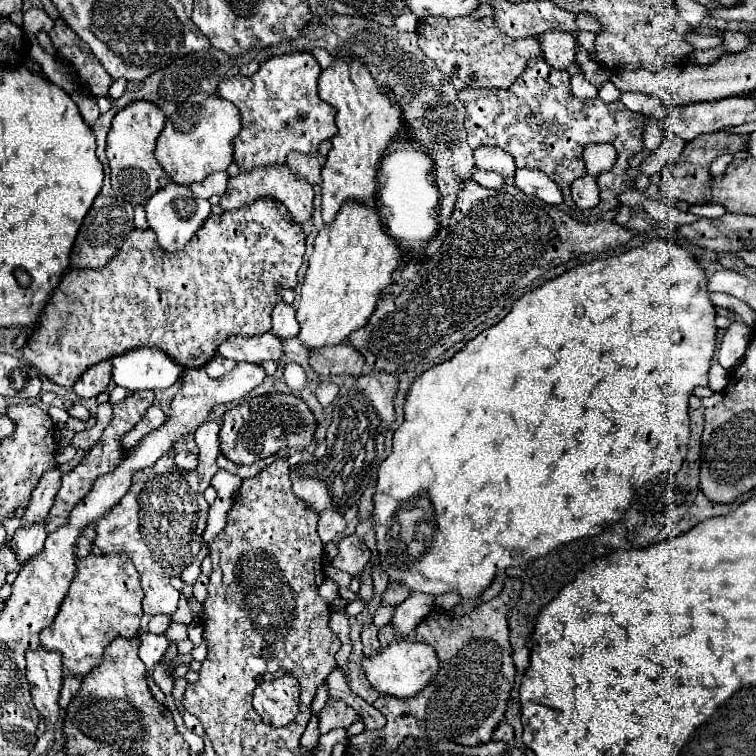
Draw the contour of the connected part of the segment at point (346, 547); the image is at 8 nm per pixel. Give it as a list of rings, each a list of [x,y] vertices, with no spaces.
[[[349,535],[349,537],[341,539],[337,549],[339,549],[339,553],[333,559],[333,567],[349,573],[351,577],[359,575],[371,557],[369,547],[357,535]]]

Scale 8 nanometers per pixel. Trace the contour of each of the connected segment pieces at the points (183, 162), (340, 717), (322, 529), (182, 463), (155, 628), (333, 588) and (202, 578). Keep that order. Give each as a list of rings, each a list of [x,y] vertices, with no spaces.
[[[195,93],[185,99],[167,119],[165,129],[157,139],[155,157],[175,183],[199,183],[215,171],[225,171],[233,163],[233,137],[239,133],[239,129],[241,113],[233,103],[221,99],[219,95]]]
[[[329,699],[323,707],[323,711],[319,713],[319,731],[321,731],[321,735],[325,735],[337,727],[347,729],[355,721],[355,717],[357,717],[357,713],[353,709],[349,709],[341,699]]]
[[[325,511],[319,517],[319,537],[323,543],[331,543],[343,537],[345,531],[345,519],[337,511]]]
[[[179,451],[179,453],[175,455],[175,463],[177,463],[177,467],[181,467],[181,469],[195,469],[197,463],[199,463],[199,459],[197,459],[195,453]]]
[[[155,615],[151,619],[151,623],[149,623],[149,631],[157,633],[157,635],[163,635],[165,629],[167,629],[167,625],[169,625],[169,621],[171,621],[169,615]]]
[[[325,579],[321,585],[319,585],[319,597],[325,599],[327,603],[331,603],[335,597],[339,597],[339,587],[331,581],[331,579]]]
[[[201,573],[193,586],[193,594],[198,601],[203,602],[207,597],[207,585],[209,583],[209,577],[204,573]]]

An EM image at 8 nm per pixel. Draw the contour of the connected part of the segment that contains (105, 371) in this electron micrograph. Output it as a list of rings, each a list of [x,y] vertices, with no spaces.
[[[105,361],[105,363],[97,363],[93,367],[89,367],[81,379],[73,385],[73,391],[83,397],[83,399],[91,399],[91,397],[97,397],[99,393],[103,393],[111,381],[111,369],[113,369],[113,363],[111,361]]]

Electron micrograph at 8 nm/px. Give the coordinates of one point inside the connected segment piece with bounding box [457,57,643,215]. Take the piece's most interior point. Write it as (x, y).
(509, 119)

